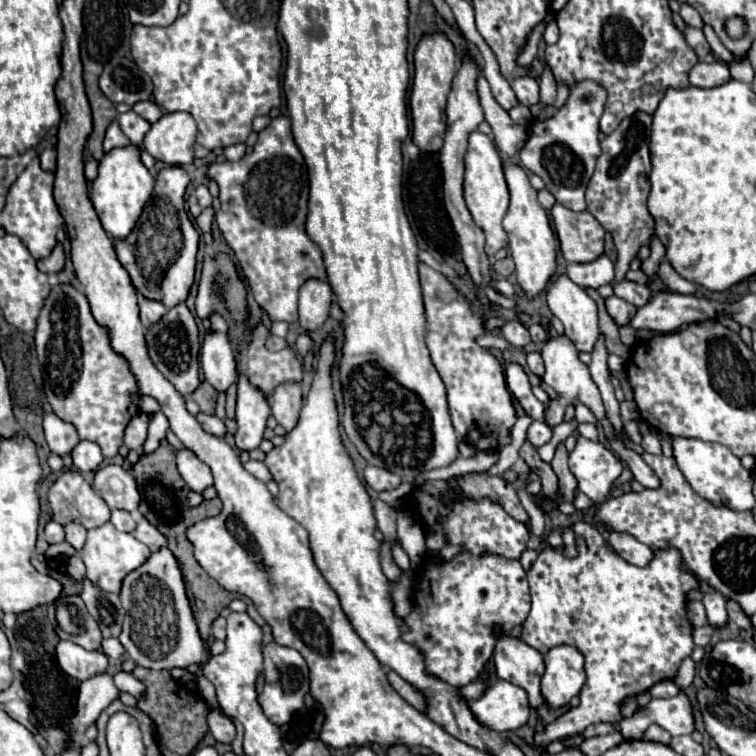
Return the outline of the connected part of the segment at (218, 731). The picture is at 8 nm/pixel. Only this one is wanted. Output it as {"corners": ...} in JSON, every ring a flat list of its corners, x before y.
{"corners":[[210,709,208,725,210,725,210,733,214,735,216,741,220,741,220,743,232,743,234,741,236,727,232,725,232,721,226,715,220,715,216,709]]}

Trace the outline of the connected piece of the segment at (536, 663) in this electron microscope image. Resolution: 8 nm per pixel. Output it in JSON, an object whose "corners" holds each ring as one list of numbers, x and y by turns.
{"corners":[[500,635,494,651,494,665,500,679,514,683,528,693,530,707,538,709,544,705,544,697,540,693,544,659,536,649,522,643,520,639]]}

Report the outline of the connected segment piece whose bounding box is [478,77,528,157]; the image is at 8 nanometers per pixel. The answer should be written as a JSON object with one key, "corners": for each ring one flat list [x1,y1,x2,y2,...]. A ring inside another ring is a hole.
{"corners":[[484,77,478,79,478,95,480,95,486,121,492,127,492,135,498,151,504,157,516,157,528,139,528,129,524,125,516,125,508,117,508,113,496,103,496,99,490,93,490,85]]}

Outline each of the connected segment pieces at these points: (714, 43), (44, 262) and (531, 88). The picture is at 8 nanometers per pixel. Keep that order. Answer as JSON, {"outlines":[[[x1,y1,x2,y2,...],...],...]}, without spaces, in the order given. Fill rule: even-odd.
{"outlines":[[[704,25,704,35,706,35,706,39,708,39,708,43,710,43,710,47,712,47,712,53,716,55,716,57,720,57,722,61,726,61,726,63,732,63,732,53,722,45,722,41,718,39,718,35,714,33,714,29,710,27,710,25]],[[58,243,48,257,38,259,38,269,44,273,58,273,64,267,64,259,66,259,64,247,62,247,62,243]],[[532,77,514,79,512,89,514,89,520,105,524,105,524,107,532,107,532,105,540,103,540,89,538,89,536,79,532,79]]]}

